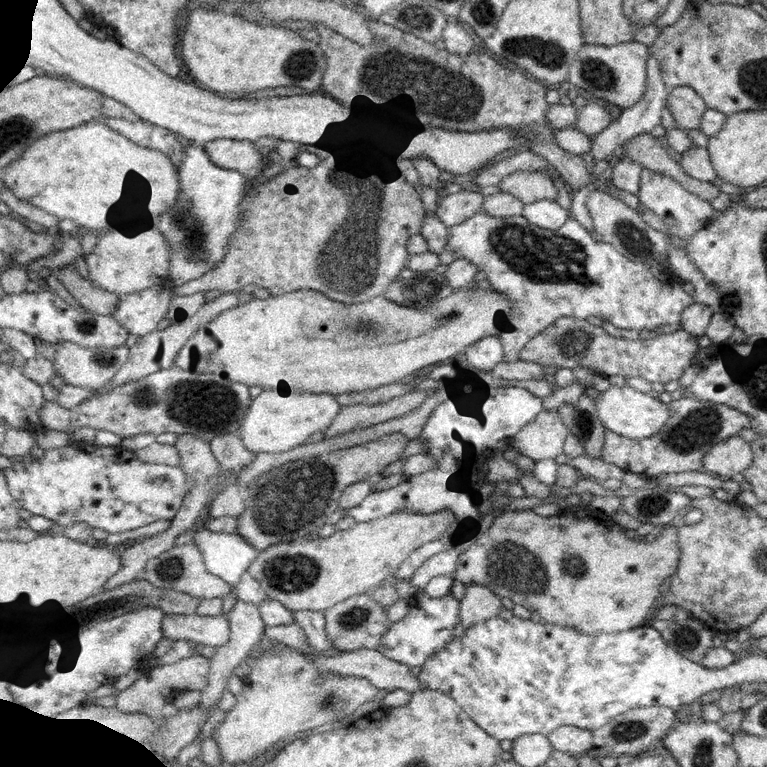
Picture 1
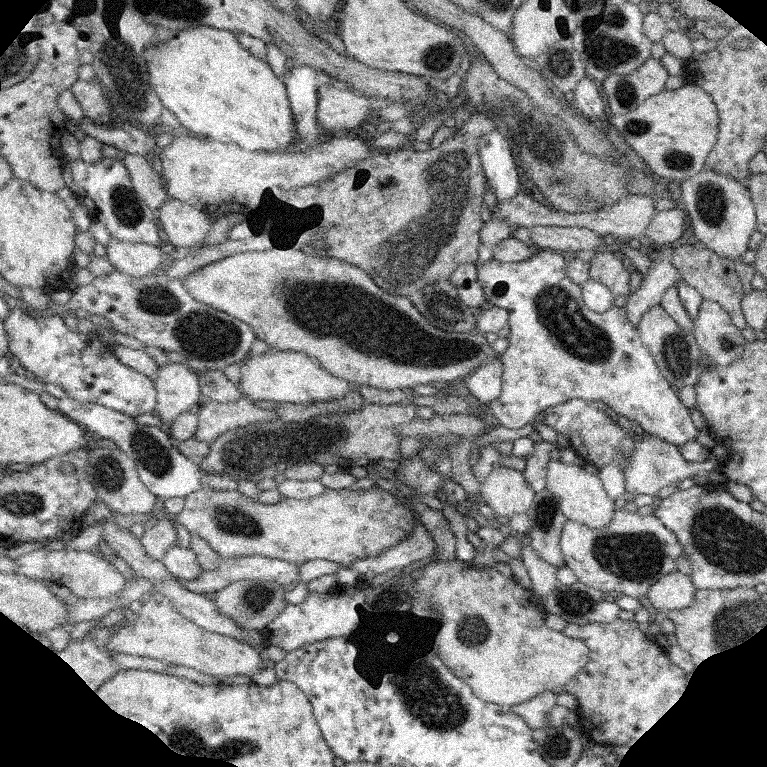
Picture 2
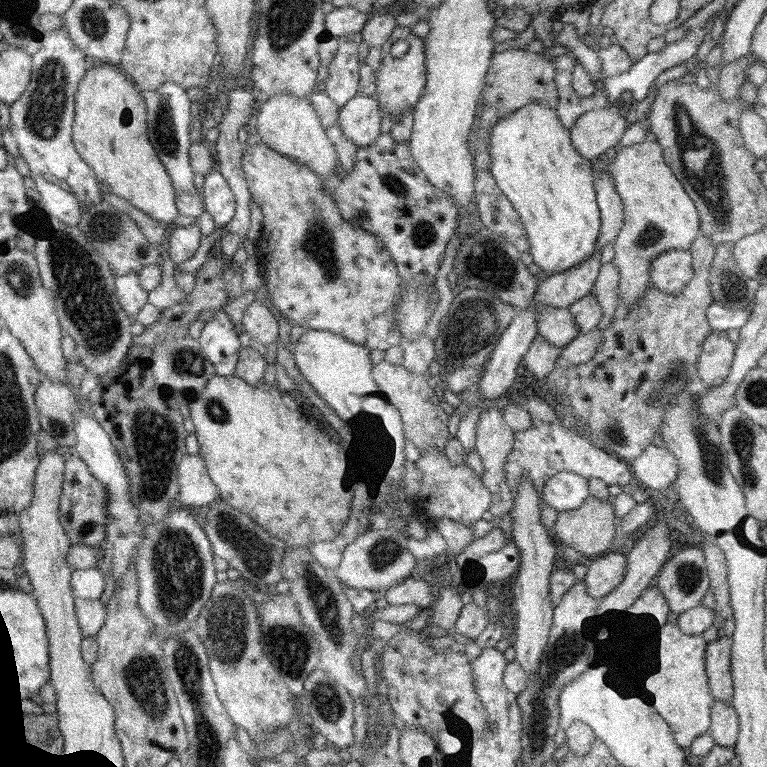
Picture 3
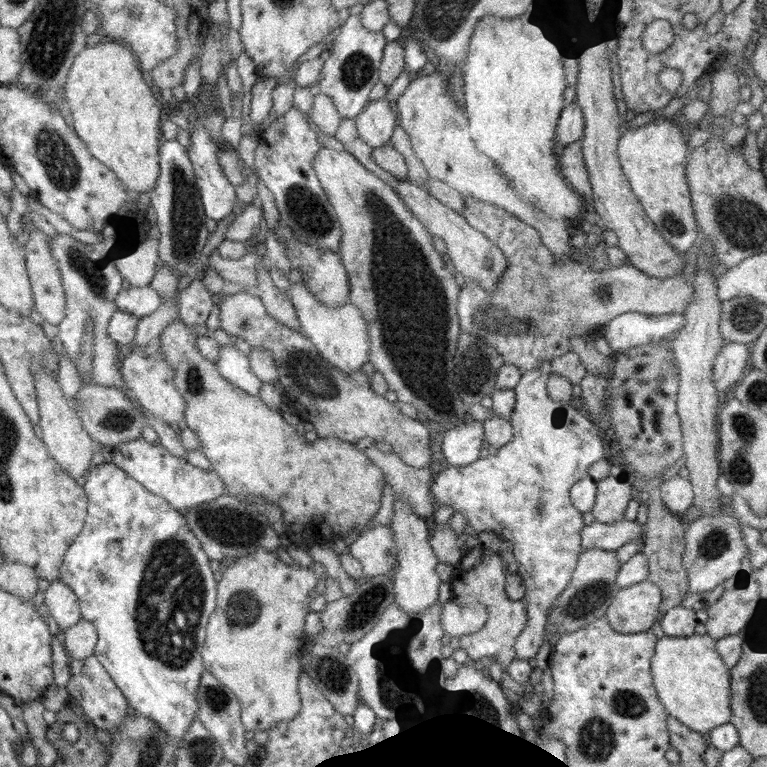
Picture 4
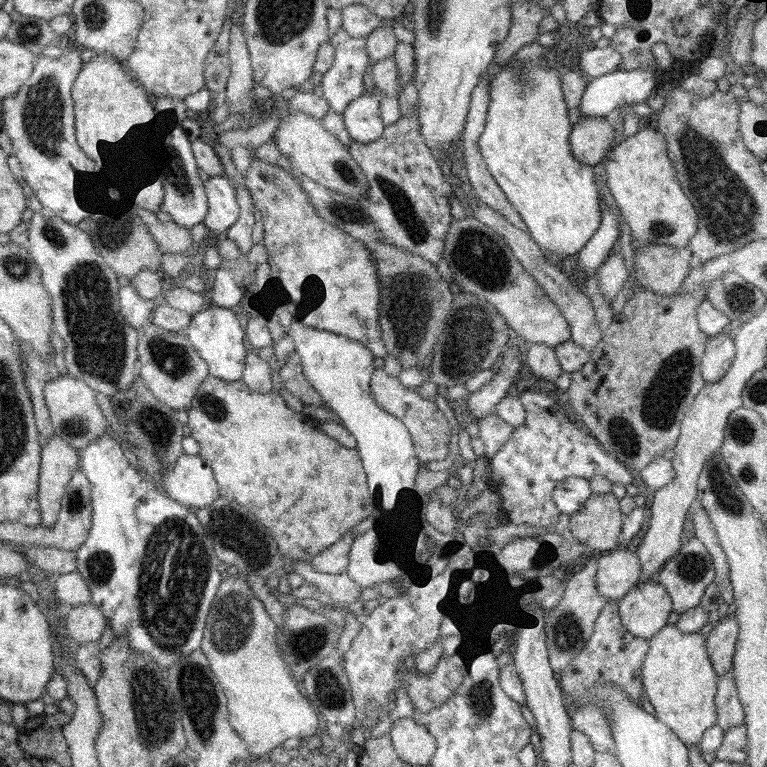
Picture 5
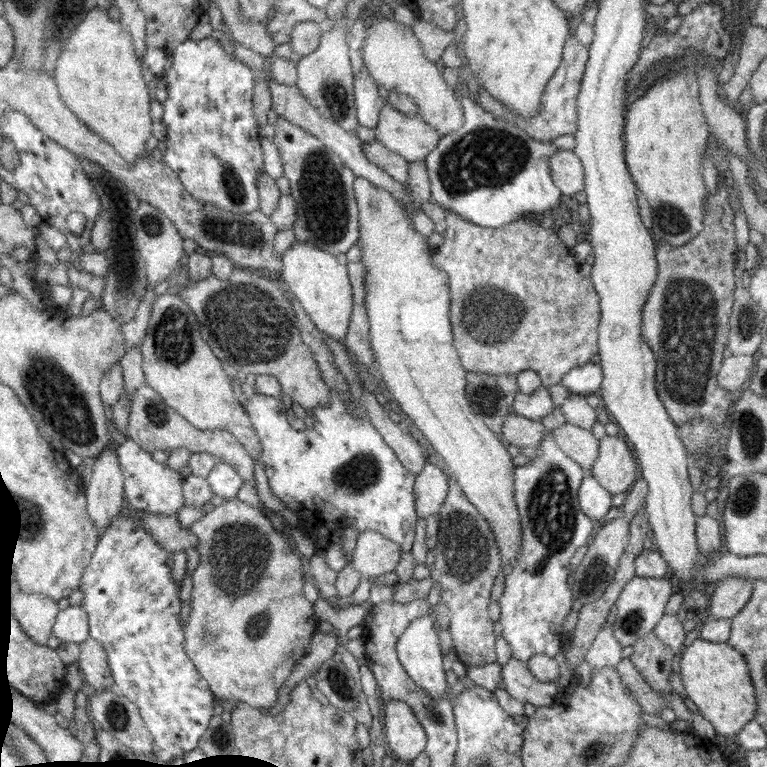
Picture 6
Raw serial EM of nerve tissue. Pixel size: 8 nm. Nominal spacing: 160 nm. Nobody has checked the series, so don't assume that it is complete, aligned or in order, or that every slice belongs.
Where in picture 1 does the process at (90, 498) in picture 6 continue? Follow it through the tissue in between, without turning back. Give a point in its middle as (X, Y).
(387, 673)

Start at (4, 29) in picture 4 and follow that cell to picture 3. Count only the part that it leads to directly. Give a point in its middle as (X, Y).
(11, 73)

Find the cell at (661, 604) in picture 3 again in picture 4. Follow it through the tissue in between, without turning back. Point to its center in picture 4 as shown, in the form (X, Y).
(637, 608)

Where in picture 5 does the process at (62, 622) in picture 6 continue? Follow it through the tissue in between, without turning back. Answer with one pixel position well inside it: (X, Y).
(72, 591)

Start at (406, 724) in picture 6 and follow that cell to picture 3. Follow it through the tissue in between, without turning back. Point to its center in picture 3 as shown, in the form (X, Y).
(418, 750)

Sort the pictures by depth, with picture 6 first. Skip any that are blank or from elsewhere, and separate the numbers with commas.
6, 1, 2, 4, 5, 3

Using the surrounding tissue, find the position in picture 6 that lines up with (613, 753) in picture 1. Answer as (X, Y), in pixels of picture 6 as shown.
(85, 700)

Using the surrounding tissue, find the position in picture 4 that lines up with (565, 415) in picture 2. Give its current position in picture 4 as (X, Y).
(473, 545)

